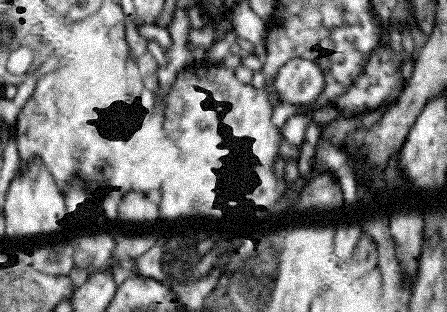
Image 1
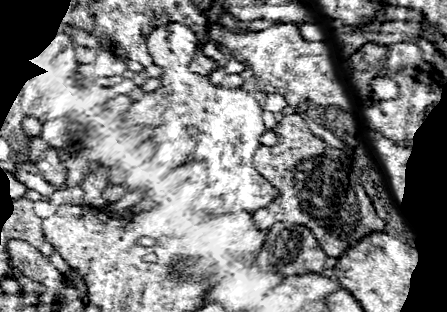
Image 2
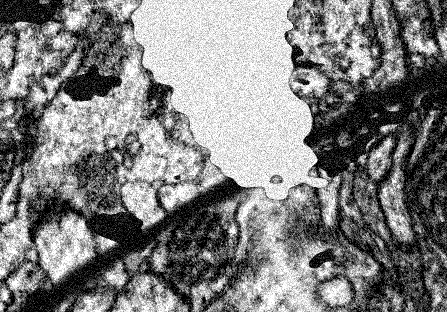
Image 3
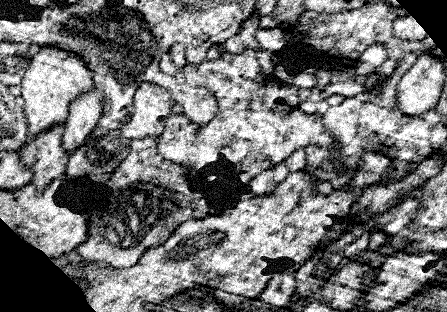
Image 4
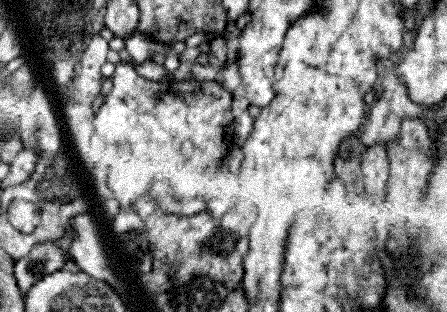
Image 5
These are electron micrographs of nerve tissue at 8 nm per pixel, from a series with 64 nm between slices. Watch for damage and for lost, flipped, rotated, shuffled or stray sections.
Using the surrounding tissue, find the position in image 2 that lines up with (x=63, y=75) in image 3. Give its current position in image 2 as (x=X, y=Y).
(x=82, y=291)

